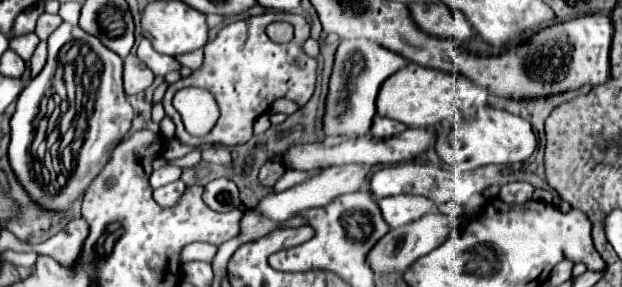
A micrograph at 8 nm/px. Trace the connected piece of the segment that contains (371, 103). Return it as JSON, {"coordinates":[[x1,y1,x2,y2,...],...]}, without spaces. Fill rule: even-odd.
{"coordinates":[[341,39,335,51,333,71,329,77,329,91,323,113,323,135,325,137,365,135,371,129,371,121,375,115,375,99,381,83,407,63,409,63,407,59,401,59,397,53,369,39]]}

